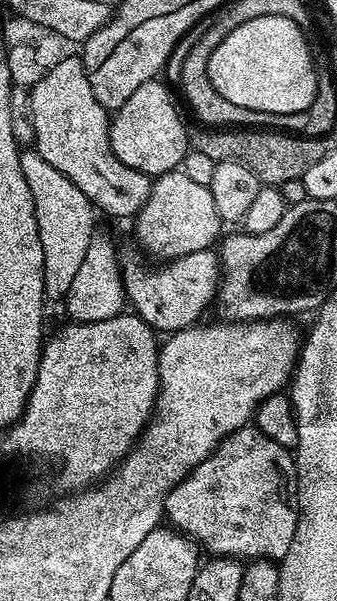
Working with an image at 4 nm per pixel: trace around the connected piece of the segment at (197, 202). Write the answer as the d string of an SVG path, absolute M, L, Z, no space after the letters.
M182 168L169 170L153 179L148 200L140 208L132 225L135 240L152 257L158 258L154 260L173 260L192 252L209 250L219 241L224 229L222 217L216 212L216 204L212 204L209 186L196 184Z

